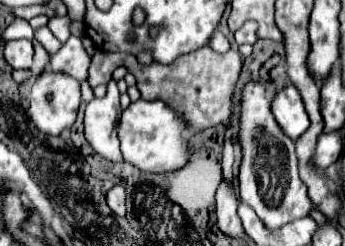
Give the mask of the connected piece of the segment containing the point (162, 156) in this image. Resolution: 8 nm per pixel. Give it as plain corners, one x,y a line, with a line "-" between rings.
138,99
132,101
120,117
118,123
118,139
120,151
124,161
136,165
142,171
150,173
166,173
182,167
188,161
188,147
186,147
186,123
162,101
146,101

